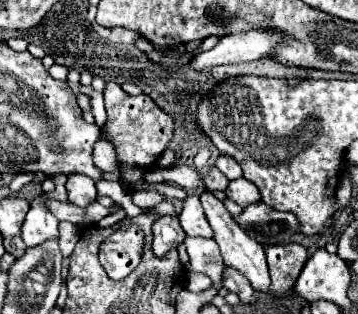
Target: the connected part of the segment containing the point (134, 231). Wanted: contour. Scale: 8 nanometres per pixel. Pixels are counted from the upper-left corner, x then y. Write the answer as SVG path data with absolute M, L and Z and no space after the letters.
M135 224L117 228L99 250L99 260L105 266L107 276L113 280L123 280L129 276L143 256L143 244L145 236L143 230Z

